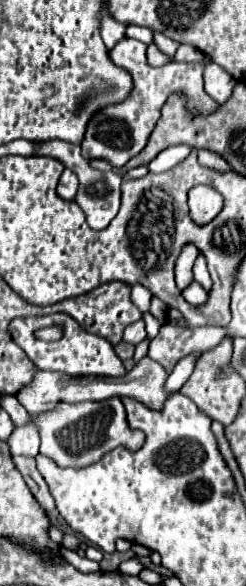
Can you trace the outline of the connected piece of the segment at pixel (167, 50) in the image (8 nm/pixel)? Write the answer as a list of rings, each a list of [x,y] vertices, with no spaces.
[[[155,33],[155,45],[157,45],[159,51],[165,53],[169,59],[173,59],[173,55],[175,55],[175,51],[177,51],[177,47],[179,47],[177,41],[173,41],[173,39],[169,39],[169,37],[161,35],[161,33]]]

